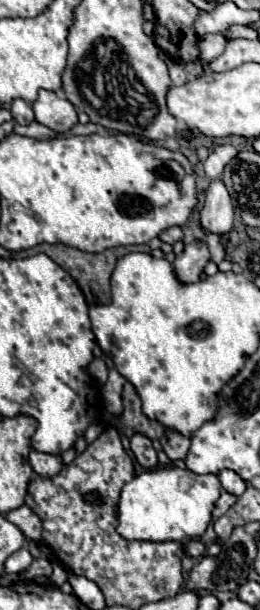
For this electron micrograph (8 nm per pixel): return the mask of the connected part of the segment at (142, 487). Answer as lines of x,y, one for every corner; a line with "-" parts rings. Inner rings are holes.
158,466
134,476
124,484
118,502
118,532
128,540
186,540
202,536
212,520
214,504
220,496
216,474
194,474
186,468

